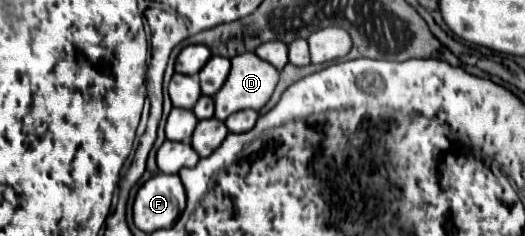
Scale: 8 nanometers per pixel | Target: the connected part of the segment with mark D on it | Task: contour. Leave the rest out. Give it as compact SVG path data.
M254 52L248 54L240 54L236 58L232 58L232 68L230 74L224 82L224 86L220 88L220 92L214 96L214 104L216 104L216 118L226 120L230 114L244 110L244 108L252 108L252 110L260 110L272 96L274 88L278 84L278 70L264 62L262 58L258 58Z

